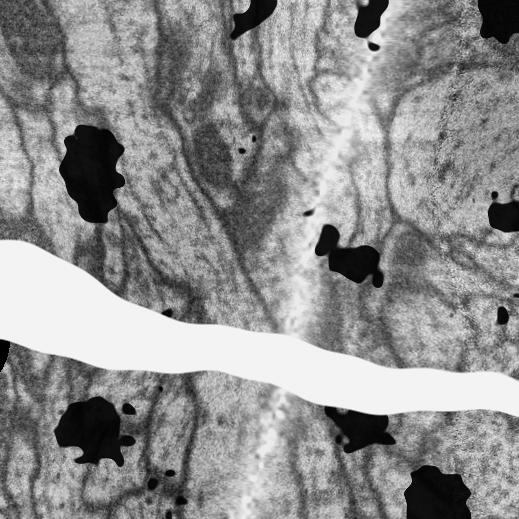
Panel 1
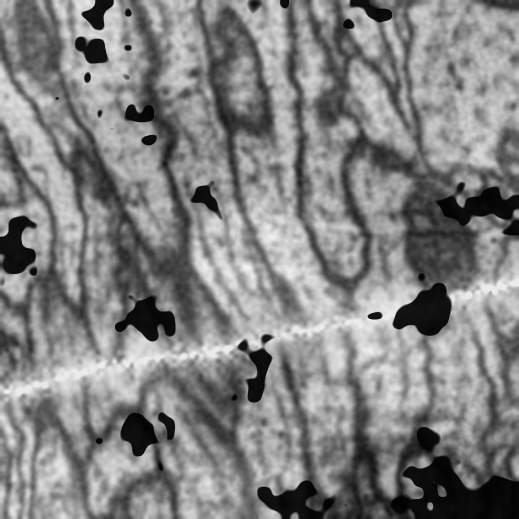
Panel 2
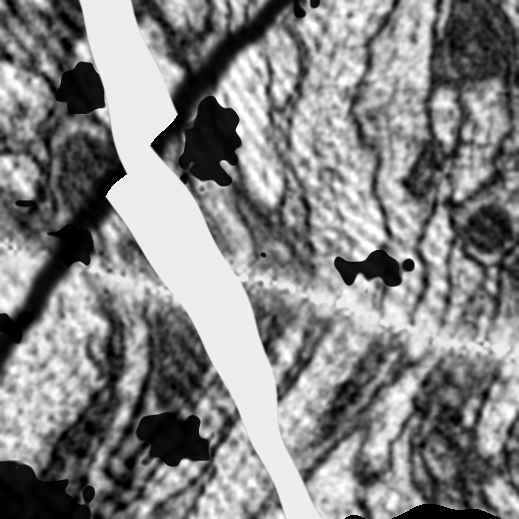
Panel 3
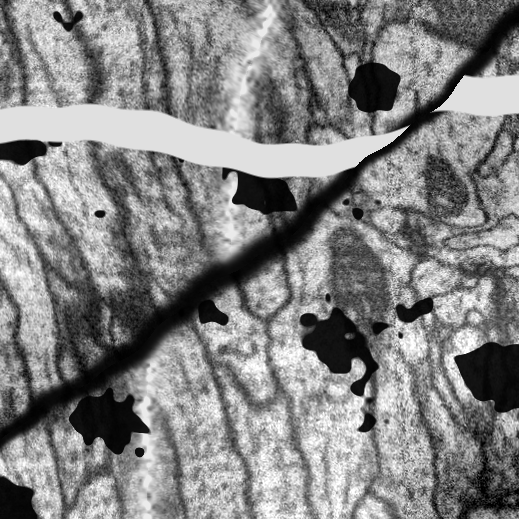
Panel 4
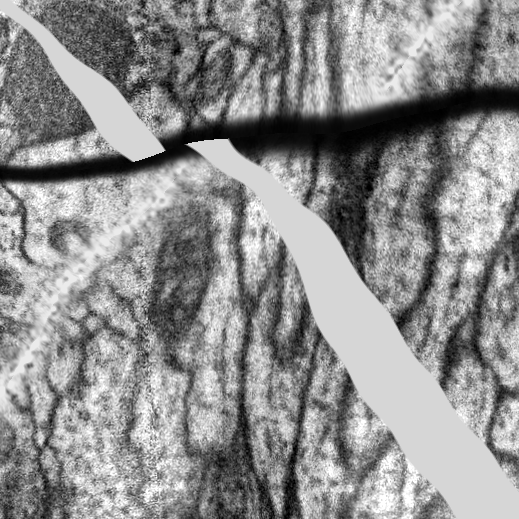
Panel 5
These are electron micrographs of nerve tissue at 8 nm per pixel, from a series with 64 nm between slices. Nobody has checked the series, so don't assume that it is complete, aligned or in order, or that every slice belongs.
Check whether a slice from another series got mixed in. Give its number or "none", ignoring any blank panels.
3

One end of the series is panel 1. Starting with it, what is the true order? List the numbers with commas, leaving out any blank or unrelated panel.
1, 5, 2, 4

